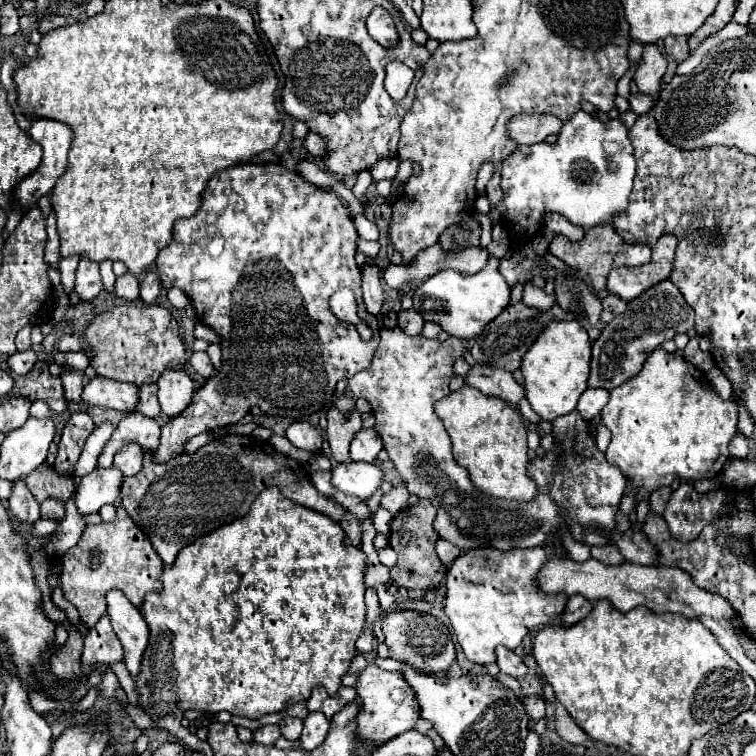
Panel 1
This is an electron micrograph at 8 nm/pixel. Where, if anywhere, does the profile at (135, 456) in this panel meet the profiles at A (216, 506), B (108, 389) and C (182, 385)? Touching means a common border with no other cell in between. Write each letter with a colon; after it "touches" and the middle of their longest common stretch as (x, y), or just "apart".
A: touches (140, 468)
B: apart
C: apart

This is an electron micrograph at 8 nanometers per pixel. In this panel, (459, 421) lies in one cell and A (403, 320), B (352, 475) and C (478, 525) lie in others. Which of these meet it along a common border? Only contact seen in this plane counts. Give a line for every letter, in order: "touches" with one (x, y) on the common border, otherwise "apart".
A: apart
B: apart
C: touches (468, 472)

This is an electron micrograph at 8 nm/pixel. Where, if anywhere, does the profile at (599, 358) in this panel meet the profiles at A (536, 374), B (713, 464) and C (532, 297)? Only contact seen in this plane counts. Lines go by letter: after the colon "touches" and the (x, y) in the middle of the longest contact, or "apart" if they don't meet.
A: touches (589, 365)
B: touches (638, 370)
C: apart

